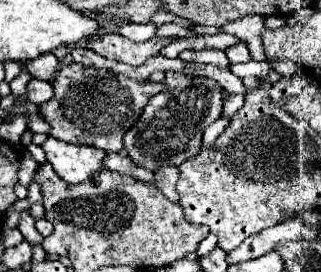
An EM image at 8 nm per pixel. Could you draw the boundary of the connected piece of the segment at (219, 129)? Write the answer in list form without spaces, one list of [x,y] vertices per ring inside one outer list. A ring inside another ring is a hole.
[[[220,116],[218,118],[218,122],[214,122],[212,126],[208,126],[206,130],[204,130],[204,146],[212,146],[214,144],[214,140],[224,132],[224,128],[228,126],[228,122],[230,122],[230,118],[228,116]]]

